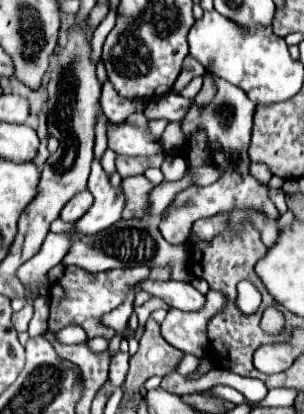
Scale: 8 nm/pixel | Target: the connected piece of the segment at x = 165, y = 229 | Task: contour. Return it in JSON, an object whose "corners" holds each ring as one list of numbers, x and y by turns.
{"corners":[[215,76,215,86,217,86,215,100,205,108,199,108,197,104,193,104,193,108,187,112,187,116,183,118,181,124,183,124,183,132,187,136,193,136,201,128,209,138,209,148,211,148,213,156,219,156,221,152,227,154,227,160,213,160,219,168,223,168,225,176,221,176,211,186,191,186,185,192,177,194,177,200,173,200,169,214,159,222,159,230,161,230,163,238,169,240,171,244,187,242,191,226,199,218,225,214,231,210,255,210,255,212,265,214,265,218,269,218,269,220,277,220,281,216,279,210,275,208,275,204,269,200,267,188,261,182,253,180,253,176,249,174,247,148,249,148,249,140,251,140,255,104,247,100,247,94,241,92,241,88,229,84,227,80,219,80]]}

